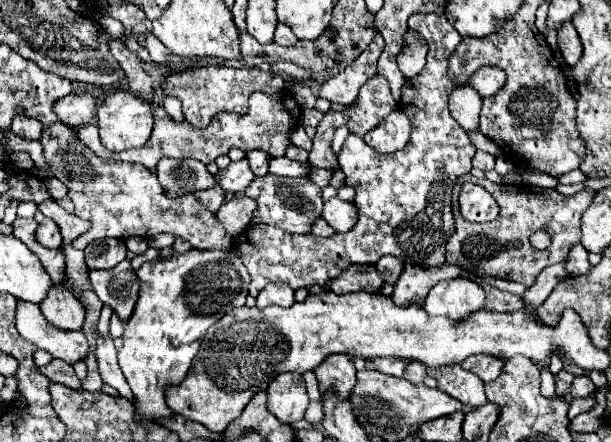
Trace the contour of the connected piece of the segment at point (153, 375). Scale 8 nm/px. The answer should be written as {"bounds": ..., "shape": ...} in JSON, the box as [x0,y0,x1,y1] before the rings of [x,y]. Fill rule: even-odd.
{"bounds":[119,250,251,420],"shape":[[[189,250],[171,258],[145,262],[137,276],[141,280],[135,310],[125,326],[119,366],[133,390],[135,408],[141,418],[155,420],[171,416],[165,404],[165,386],[179,384],[199,350],[199,344],[219,318],[237,306],[245,306],[251,282],[241,258],[223,250]]]}

